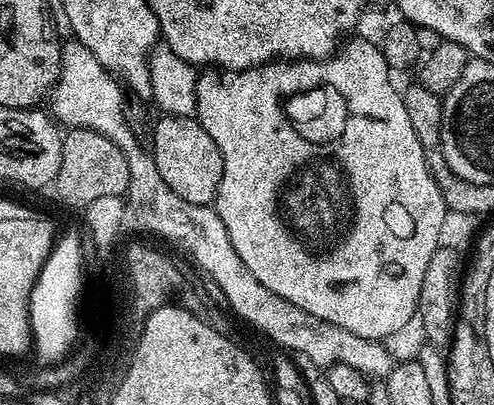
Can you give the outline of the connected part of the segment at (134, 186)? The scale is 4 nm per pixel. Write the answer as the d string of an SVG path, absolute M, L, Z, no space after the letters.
M75 40L68 43L65 43L61 49L60 76L50 95L53 110L51 113L54 115L55 121L65 127L74 130L102 132L102 136L106 136L106 140L114 140L114 144L118 144L118 148L122 148L122 152L126 156L126 168L130 168L126 206L131 217L132 214L136 217L137 224L142 229L149 230L150 233L157 234L158 237L165 238L166 241L173 242L176 246L181 246L205 270L204 274L218 284L224 293L224 302L227 305L232 305L233 312L242 321L260 328L270 341L277 342L282 349L288 350L287 352L292 354L306 356L322 368L333 366L333 364L346 364L346 368L358 368L358 372L362 372L370 380L387 379L394 365L394 357L392 358L391 352L384 347L387 345L383 341L354 336L354 332L346 332L346 328L338 328L326 320L318 320L318 316L310 316L310 312L302 312L302 308L282 300L282 296L272 294L270 288L258 284L258 280L254 280L250 268L246 268L246 264L242 264L242 256L238 256L238 252L234 252L234 246L230 244L230 238L226 236L226 226L216 215L215 209L212 206L190 204L190 200L182 200L182 196L170 192L170 184L166 184L166 180L162 180L149 151L145 147L144 150L140 147L140 142L136 139L131 124L128 123L128 106L124 103L125 89L108 70L102 68L89 49Z

